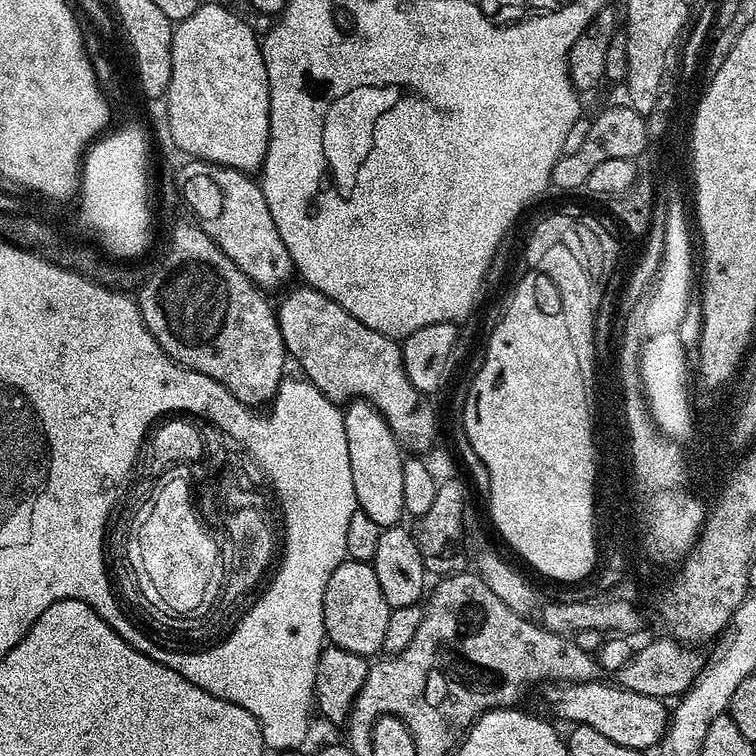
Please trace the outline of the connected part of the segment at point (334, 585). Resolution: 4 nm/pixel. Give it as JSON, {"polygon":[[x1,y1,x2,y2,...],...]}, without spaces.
{"polygon":[[344,559,330,574,330,582,326,582,324,595,324,635,335,647,350,650,350,654,358,654,372,658,384,647,386,638,386,621,390,619,392,607,386,602,386,594,382,594,382,586,378,582,378,574,367,560]]}

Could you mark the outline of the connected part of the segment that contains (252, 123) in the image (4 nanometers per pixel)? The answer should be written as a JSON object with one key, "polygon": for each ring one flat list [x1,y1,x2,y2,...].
{"polygon":[[201,3,199,8,190,14,190,18,179,21,172,29,172,73,170,74,170,86,168,87,168,106,170,134,174,134,174,141,181,147,188,158,208,160,211,164,221,164,236,168,240,172,249,174,263,169,266,150,268,149,268,135,270,134,270,86,266,74,266,62,260,53,262,40,256,32,236,12,223,8,220,4]]}

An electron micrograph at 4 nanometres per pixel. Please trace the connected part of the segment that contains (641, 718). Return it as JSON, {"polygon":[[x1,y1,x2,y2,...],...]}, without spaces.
{"polygon":[[599,679,588,680,585,684,554,682,543,689,544,700,554,715,561,716,564,720,572,720,573,725,590,726,598,730,602,738,610,738,610,742,618,742,618,746,633,748,641,753,647,748,655,749,668,729,669,705,664,705,667,703,659,696,622,688,616,682,600,683]]}

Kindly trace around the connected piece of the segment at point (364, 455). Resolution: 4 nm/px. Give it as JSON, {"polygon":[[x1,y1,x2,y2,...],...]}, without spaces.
{"polygon":[[353,399,343,409,343,414,357,509,369,516,373,522,378,522,381,530,397,527,403,521,400,519,405,519,406,516,402,498,406,456,402,445,396,441,395,434,384,421,384,415,369,400]]}

